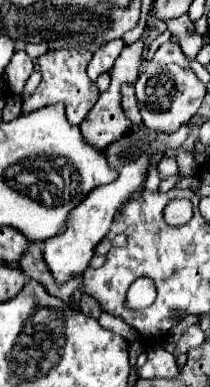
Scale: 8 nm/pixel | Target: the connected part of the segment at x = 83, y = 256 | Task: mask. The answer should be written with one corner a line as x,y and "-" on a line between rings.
139,125
135,127
135,131
125,133
121,139
113,141
109,147
103,149
105,159
109,161
109,167
115,169
119,173
119,177
109,183
109,185
101,185
101,189
93,189
93,193
89,193
89,197
85,197
85,201
81,201
81,205
77,205
77,209
73,209
73,213
69,213
69,225
65,225
65,231
59,233
57,237
51,237
49,241
45,241
45,261
55,277
57,283
67,281
71,275
83,273
89,267
89,261
93,257
93,249
95,245
105,237
105,233
111,227
111,221
115,217
115,213
119,211
121,205
125,205
131,195
135,191
139,191
147,179
149,173
149,131

